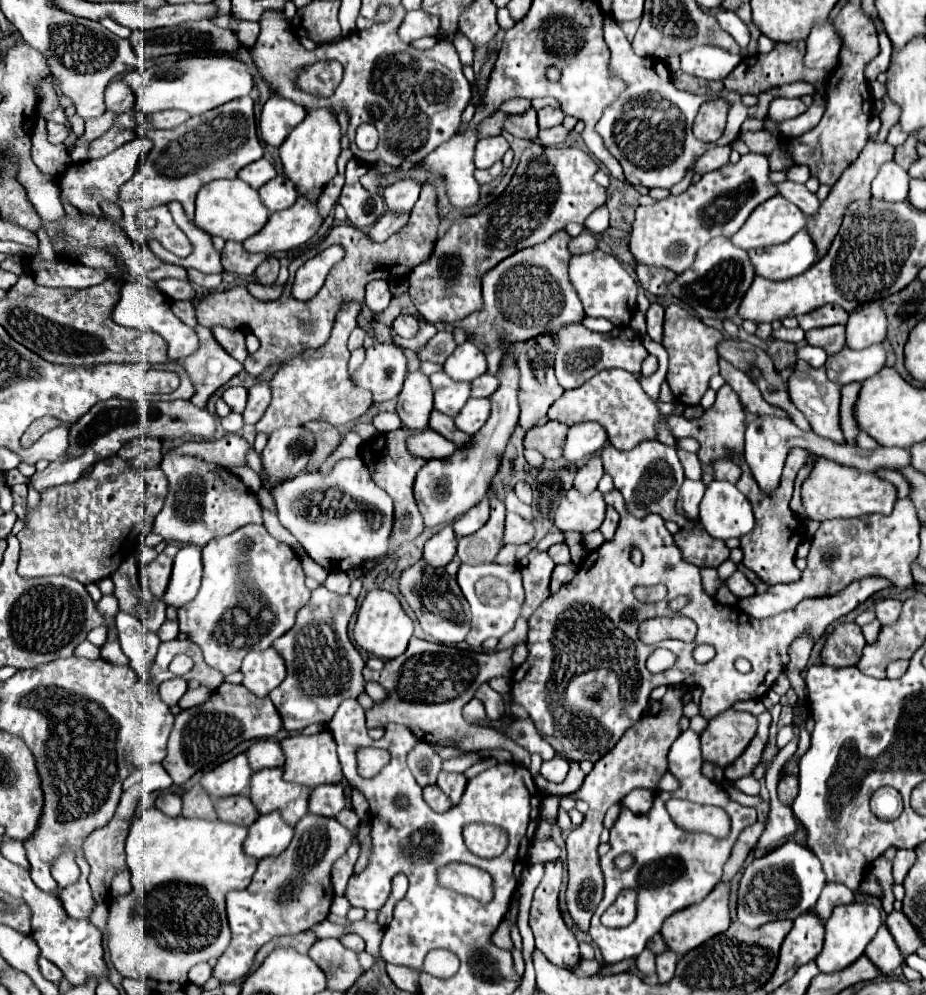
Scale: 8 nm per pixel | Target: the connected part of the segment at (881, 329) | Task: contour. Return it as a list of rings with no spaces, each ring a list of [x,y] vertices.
[[[862,306],[846,322],[846,346],[854,350],[880,344],[888,334],[888,318],[880,306]]]

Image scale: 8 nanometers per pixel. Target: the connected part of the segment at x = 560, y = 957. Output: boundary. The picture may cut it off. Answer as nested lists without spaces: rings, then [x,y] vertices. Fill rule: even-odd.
[[[560,860],[544,864],[544,878],[538,884],[538,888],[534,890],[534,900],[532,900],[532,908],[530,908],[530,928],[536,938],[536,948],[542,950],[542,954],[548,960],[560,968],[574,972],[574,968],[580,964],[580,954],[578,954],[576,934],[566,926],[560,906],[558,906],[558,892],[562,886],[562,874],[564,874],[564,868],[562,868]]]

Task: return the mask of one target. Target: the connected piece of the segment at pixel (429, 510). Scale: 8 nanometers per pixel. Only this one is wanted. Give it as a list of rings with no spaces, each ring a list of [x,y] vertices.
[[[504,354],[504,368],[498,370],[500,386],[492,394],[492,414],[484,428],[472,436],[470,444],[456,450],[451,457],[444,459],[431,459],[424,468],[420,468],[416,482],[414,482],[414,498],[418,502],[420,514],[424,518],[424,526],[434,528],[438,524],[450,522],[472,506],[478,504],[488,492],[490,478],[494,478],[498,470],[498,462],[504,454],[504,448],[518,424],[520,408],[518,408],[518,368],[510,354]]]

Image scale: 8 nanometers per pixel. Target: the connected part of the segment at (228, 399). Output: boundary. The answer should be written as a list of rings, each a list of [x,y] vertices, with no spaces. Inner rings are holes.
[[[234,386],[234,388],[228,388],[222,398],[224,402],[232,408],[232,412],[244,412],[246,408],[246,388],[244,386]]]

